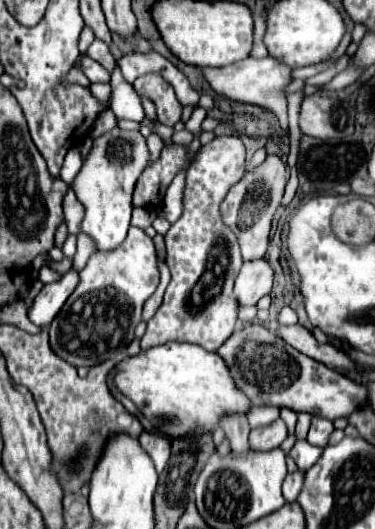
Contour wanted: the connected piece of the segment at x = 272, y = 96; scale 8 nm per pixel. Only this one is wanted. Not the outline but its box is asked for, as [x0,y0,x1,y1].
[202,57,290,131]

